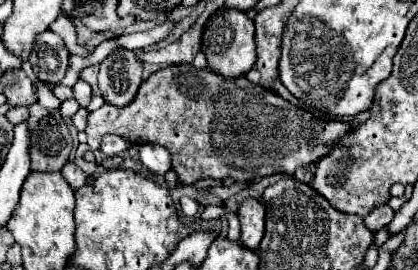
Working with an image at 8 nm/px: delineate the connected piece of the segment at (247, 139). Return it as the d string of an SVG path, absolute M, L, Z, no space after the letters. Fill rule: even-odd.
M177 64L151 74L129 106L115 108L105 102L99 110L89 114L85 128L91 150L99 150L105 134L117 134L131 144L159 144L167 148L171 154L171 170L181 184L193 184L199 178L233 178L237 182L247 182L267 174L293 174L297 166L309 166L331 152L345 132L349 132L349 124L317 120L307 110L293 106L269 88L249 82L245 76L225 80L207 68L197 70L191 64Z

